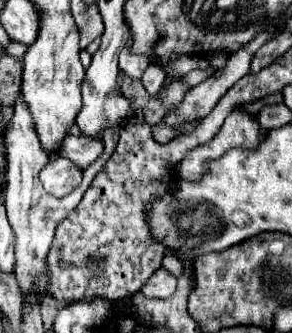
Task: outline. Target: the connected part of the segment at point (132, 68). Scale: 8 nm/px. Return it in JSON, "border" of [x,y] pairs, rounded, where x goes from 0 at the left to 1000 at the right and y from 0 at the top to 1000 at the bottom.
{"border":[[[452,111],[438,117],[432,141],[411,159],[411,207],[445,225],[452,237],[479,237],[493,207],[514,195],[514,177],[500,165],[466,165],[452,159]]]}

